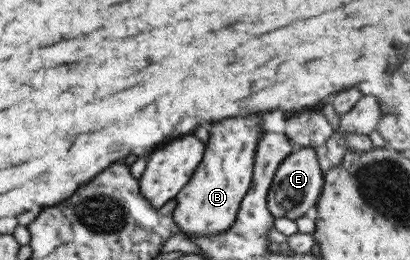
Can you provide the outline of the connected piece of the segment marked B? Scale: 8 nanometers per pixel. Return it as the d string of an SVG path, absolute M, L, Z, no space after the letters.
M260 117L218 121L210 129L204 156L188 183L175 197L174 224L185 236L218 236L235 225L241 201L250 189L255 150L258 140L266 133L258 127Z

